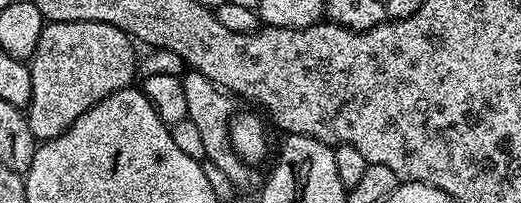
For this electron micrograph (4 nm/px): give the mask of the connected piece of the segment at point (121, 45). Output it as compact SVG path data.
M76 21L47 22L40 33L36 53L29 60L32 97L26 120L35 140L45 141L62 135L92 105L121 87L135 82L136 55L129 35L107 23Z

